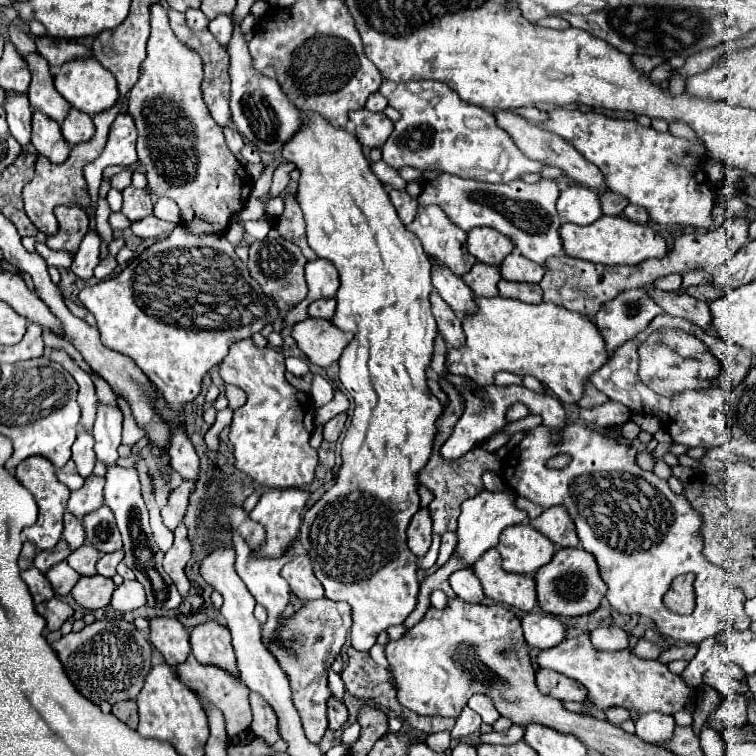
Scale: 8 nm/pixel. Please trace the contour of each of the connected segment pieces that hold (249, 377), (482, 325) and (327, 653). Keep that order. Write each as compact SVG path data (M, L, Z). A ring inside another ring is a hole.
M252 340L236 342L224 358L220 376L248 392L244 406L234 410L230 424L230 442L234 446L236 468L252 480L272 488L302 488L312 484L318 466L318 452L308 444L314 430L314 400L296 390L284 378L284 354L274 348L256 348Z
M502 296L474 298L474 302L478 306L478 312L466 314L462 318L462 326L466 334L464 346L458 350L448 348L446 352L446 370L450 374L466 376L474 380L478 386L486 386L486 382L492 382L494 374L502 370L514 374L528 374L538 378L544 386L548 386L554 392L554 396L558 396L558 400L578 402L582 398L586 378L606 364L606 348L602 336L598 334L598 328L592 324L592 320L566 310L564 306L546 304L546 302L524 304L520 300L510 300Z
M328 598L310 600L294 616L286 618L282 632L278 632L280 640L274 646L268 646L270 652L278 656L280 666L286 668L292 686L292 700L302 718L302 728L306 738L314 744L320 742L328 728L326 700L332 696L332 692L326 682L326 666L334 662L334 656L340 652L350 626L352 610L346 602L332 602Z

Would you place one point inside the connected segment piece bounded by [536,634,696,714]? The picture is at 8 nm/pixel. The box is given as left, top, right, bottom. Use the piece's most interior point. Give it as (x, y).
(612, 678)

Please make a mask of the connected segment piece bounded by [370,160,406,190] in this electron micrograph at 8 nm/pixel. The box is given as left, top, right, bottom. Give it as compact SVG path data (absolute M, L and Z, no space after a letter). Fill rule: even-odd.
M370 160L370 168L372 168L372 172L374 172L386 186L396 188L396 190L404 190L404 188L406 188L406 182L404 182L402 178L398 178L396 170L390 168L390 166L386 166L386 162L382 162L382 160L372 162L372 160Z

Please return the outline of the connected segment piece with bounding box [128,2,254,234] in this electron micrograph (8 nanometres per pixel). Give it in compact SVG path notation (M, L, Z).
M158 2L150 6L150 26L148 56L142 64L140 80L130 90L128 98L128 114L134 118L138 130L138 160L146 168L148 190L156 196L172 198L182 210L182 224L194 234L224 234L230 216L244 208L254 182L228 150L222 126L214 122L202 100L202 58L174 36L168 24L168 14Z

